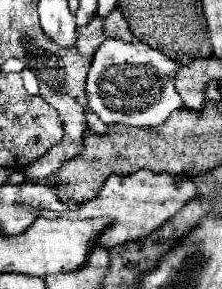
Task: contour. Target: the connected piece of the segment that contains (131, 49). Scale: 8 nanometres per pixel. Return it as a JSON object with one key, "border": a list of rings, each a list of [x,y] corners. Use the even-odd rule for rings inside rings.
{"border":[[[107,39],[97,49],[87,75],[89,109],[97,113],[105,125],[159,127],[175,109],[183,107],[183,101],[173,83],[177,71],[179,63],[151,49],[145,43],[125,43],[119,39]]]}

